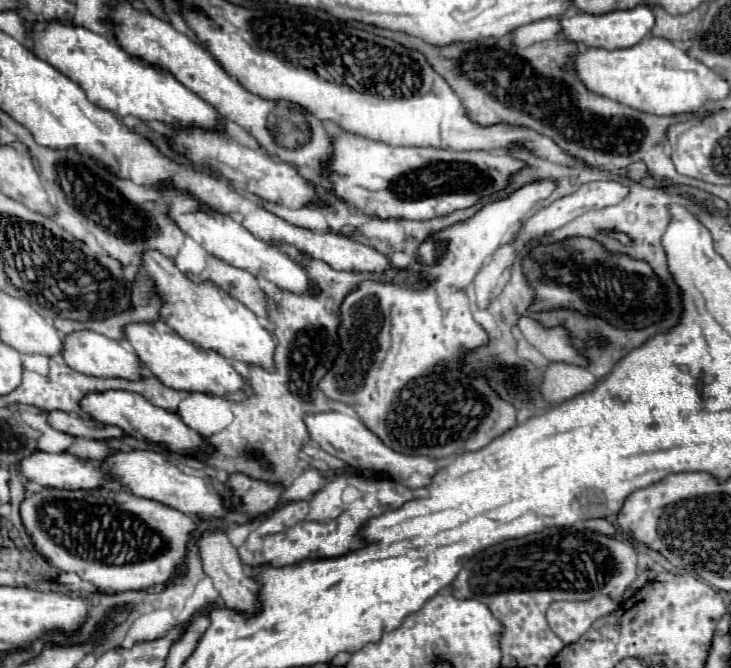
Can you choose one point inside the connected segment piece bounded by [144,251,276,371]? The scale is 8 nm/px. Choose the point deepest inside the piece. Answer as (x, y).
(201, 313)

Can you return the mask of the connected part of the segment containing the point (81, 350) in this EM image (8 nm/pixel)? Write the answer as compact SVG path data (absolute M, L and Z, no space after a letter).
M78 331L78 333L70 333L64 339L64 351L62 351L64 361L68 363L68 367L72 367L74 371L80 371L82 375L92 375L92 377L120 377L120 379L140 379L142 375L142 363L138 359L138 355L134 351L130 351L128 347L124 347L122 343L108 339L100 333L94 331Z

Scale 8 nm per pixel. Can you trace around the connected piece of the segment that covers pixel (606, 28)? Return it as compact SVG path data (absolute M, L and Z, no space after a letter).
M638 5L634 9L626 11L612 11L604 15L590 15L590 13L576 13L572 17L564 17L560 21L562 25L562 37L572 43L584 43L586 47L602 47L602 49L620 49L620 47L632 47L640 43L644 37L650 35L654 27L654 15L648 5Z

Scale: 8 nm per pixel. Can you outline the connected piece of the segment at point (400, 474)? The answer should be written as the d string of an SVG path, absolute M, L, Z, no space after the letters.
M340 411L316 413L316 415L306 417L306 425L310 431L310 439L316 441L330 455L334 455L334 457L338 457L354 467L360 467L360 469L382 471L388 477L404 483L410 489L430 485L432 477L438 471L438 459L432 459L426 455L404 455L404 453L392 451L390 447L386 447L382 443L382 439L378 435L374 435L368 427L364 427L364 423L354 415L346 415Z

